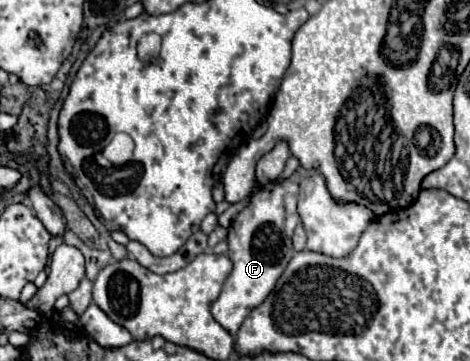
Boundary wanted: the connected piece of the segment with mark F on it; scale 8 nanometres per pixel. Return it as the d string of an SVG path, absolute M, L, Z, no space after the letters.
M295 172L283 182L261 186L261 190L251 198L251 204L237 214L229 228L227 256L233 262L233 270L225 280L219 298L211 304L211 314L231 336L237 334L247 314L269 296L293 256L291 234L299 224L299 216L295 210L299 180L301 176Z

